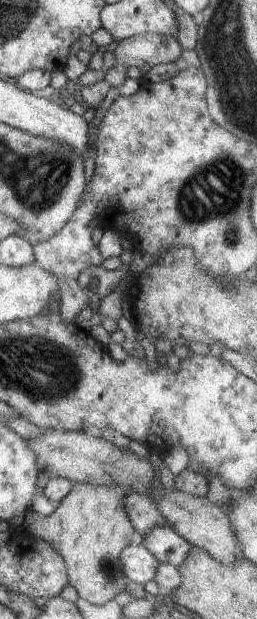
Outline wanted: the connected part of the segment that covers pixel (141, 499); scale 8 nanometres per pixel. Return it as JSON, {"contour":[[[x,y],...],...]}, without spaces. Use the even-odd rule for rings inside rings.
{"contour":[[[129,491],[123,502],[125,511],[134,525],[134,531],[140,533],[143,538],[154,525],[167,524],[163,514],[155,507],[149,491],[145,494]]]}

